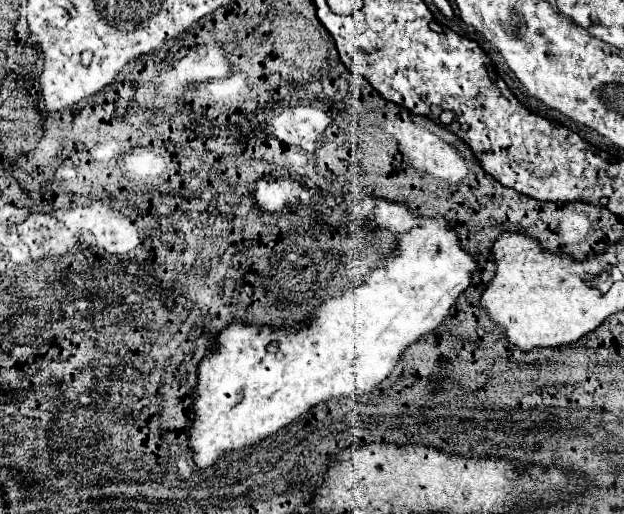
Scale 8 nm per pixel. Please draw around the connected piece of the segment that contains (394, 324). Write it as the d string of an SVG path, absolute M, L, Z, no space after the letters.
M384 200L384 206L374 210L374 218L398 238L396 256L386 258L376 270L372 270L364 284L350 288L348 298L330 298L320 304L308 327L296 324L294 328L270 330L230 324L220 332L214 342L218 350L206 354L198 366L198 384L194 390L196 418L192 422L188 446L200 468L212 466L224 456L224 452L258 444L262 438L288 426L320 402L346 394L368 394L392 372L402 350L420 336L432 332L450 316L458 296L470 286L472 272L478 268L474 256L462 248L456 224L444 216L416 216L406 204L390 200Z

